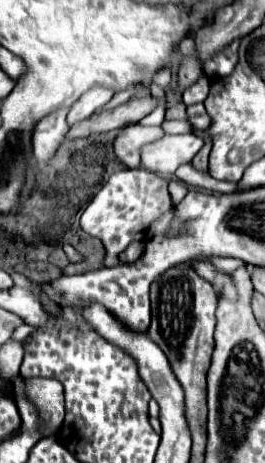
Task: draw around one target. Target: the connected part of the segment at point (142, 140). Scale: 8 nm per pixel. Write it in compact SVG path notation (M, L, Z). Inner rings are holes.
M141 123L129 125L129 127L121 129L121 133L117 135L117 139L113 143L115 155L119 157L121 163L125 163L131 169L139 167L143 145L149 145L151 141L159 141L159 137L163 137L163 135L165 135L163 127L145 127Z

